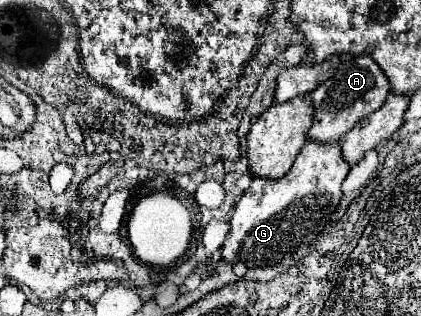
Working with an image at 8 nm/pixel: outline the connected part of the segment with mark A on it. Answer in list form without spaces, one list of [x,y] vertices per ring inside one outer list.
[[[370,56],[344,58],[342,66],[336,68],[334,76],[330,76],[322,86],[310,92],[310,102],[314,106],[312,126],[308,130],[308,138],[320,144],[338,142],[346,132],[350,132],[364,116],[372,114],[382,106],[390,92],[390,84],[380,70],[380,66]]]

